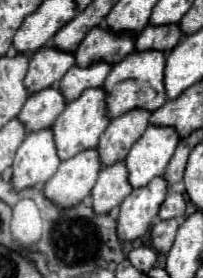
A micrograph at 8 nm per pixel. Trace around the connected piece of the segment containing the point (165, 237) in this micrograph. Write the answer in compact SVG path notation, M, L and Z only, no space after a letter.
M156 220L156 224L152 226L152 246L158 252L168 254L174 242L176 230L178 230L178 220Z

